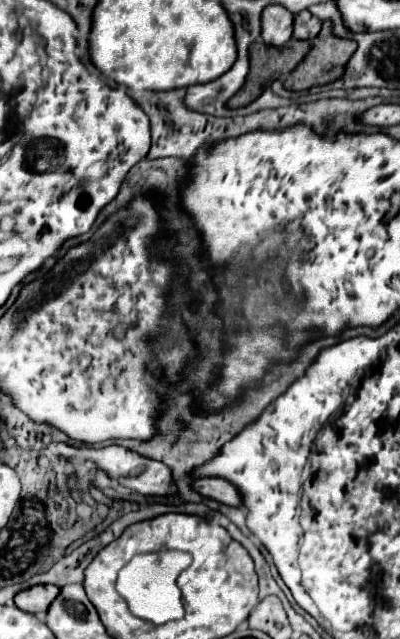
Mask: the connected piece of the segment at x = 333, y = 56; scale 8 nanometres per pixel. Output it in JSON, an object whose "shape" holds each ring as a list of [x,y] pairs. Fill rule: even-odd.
{"shape":[[[325,22],[319,36],[313,40],[313,48],[303,62],[285,80],[289,90],[307,90],[311,86],[323,86],[339,80],[345,74],[345,64],[357,50],[355,40],[337,38],[331,32],[331,22]]]}

